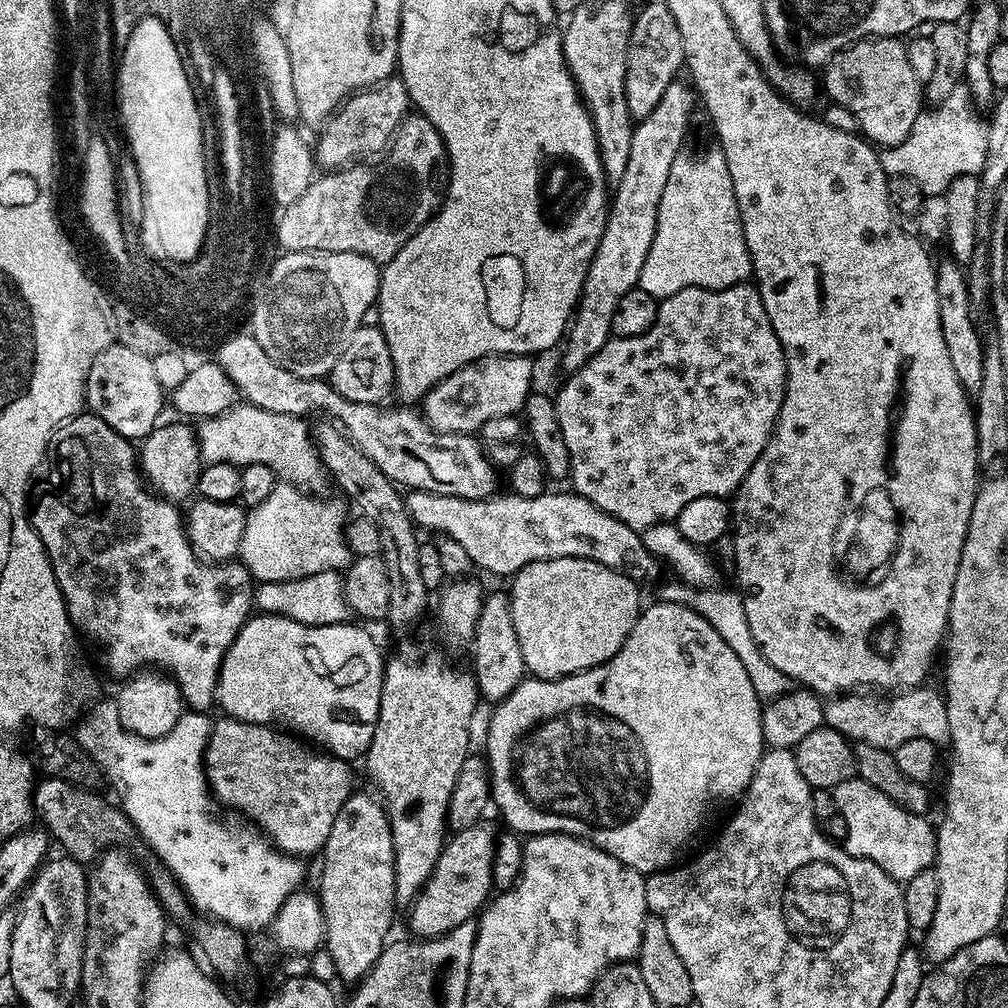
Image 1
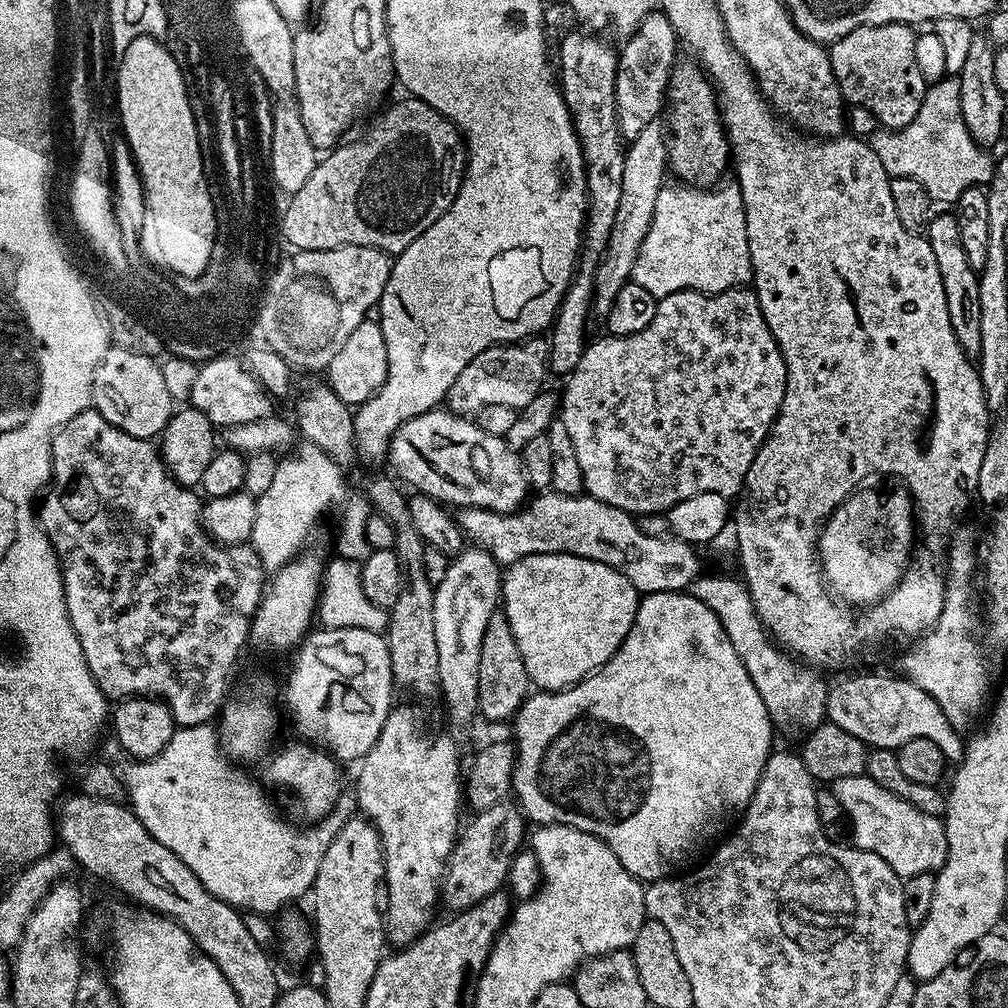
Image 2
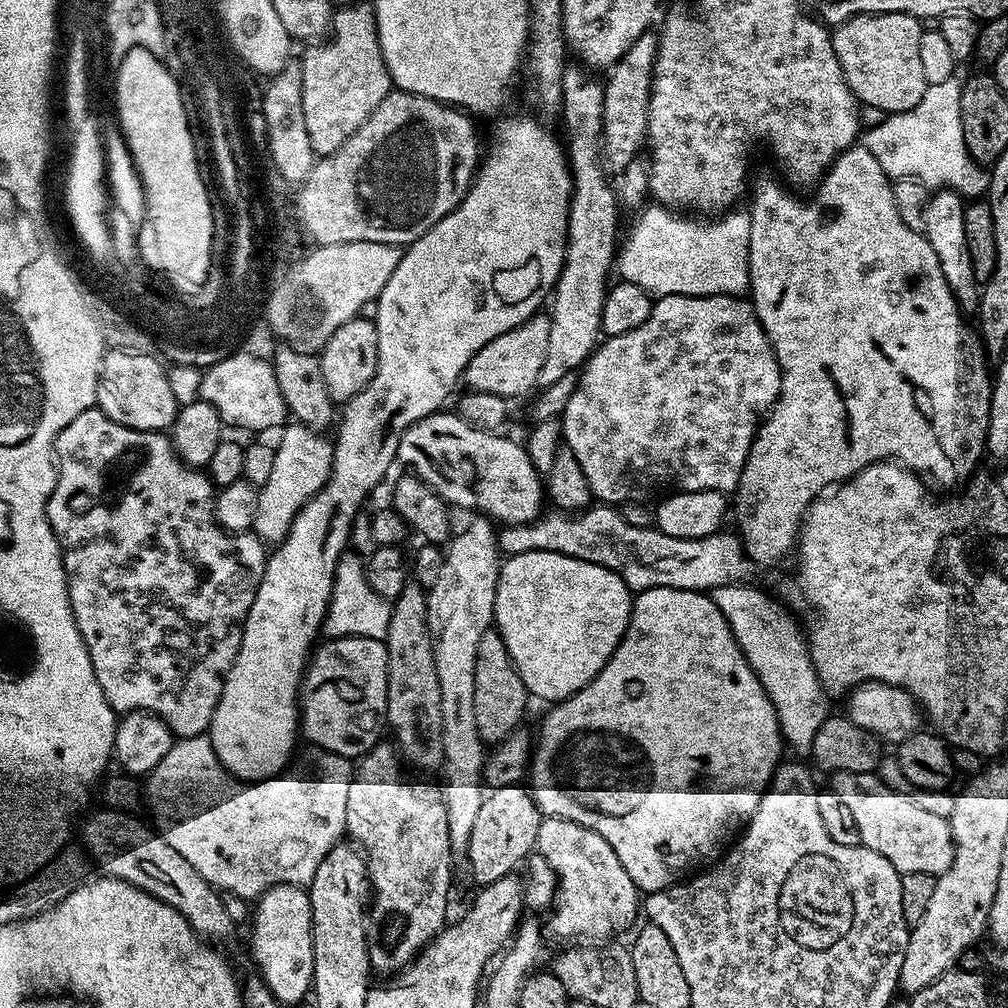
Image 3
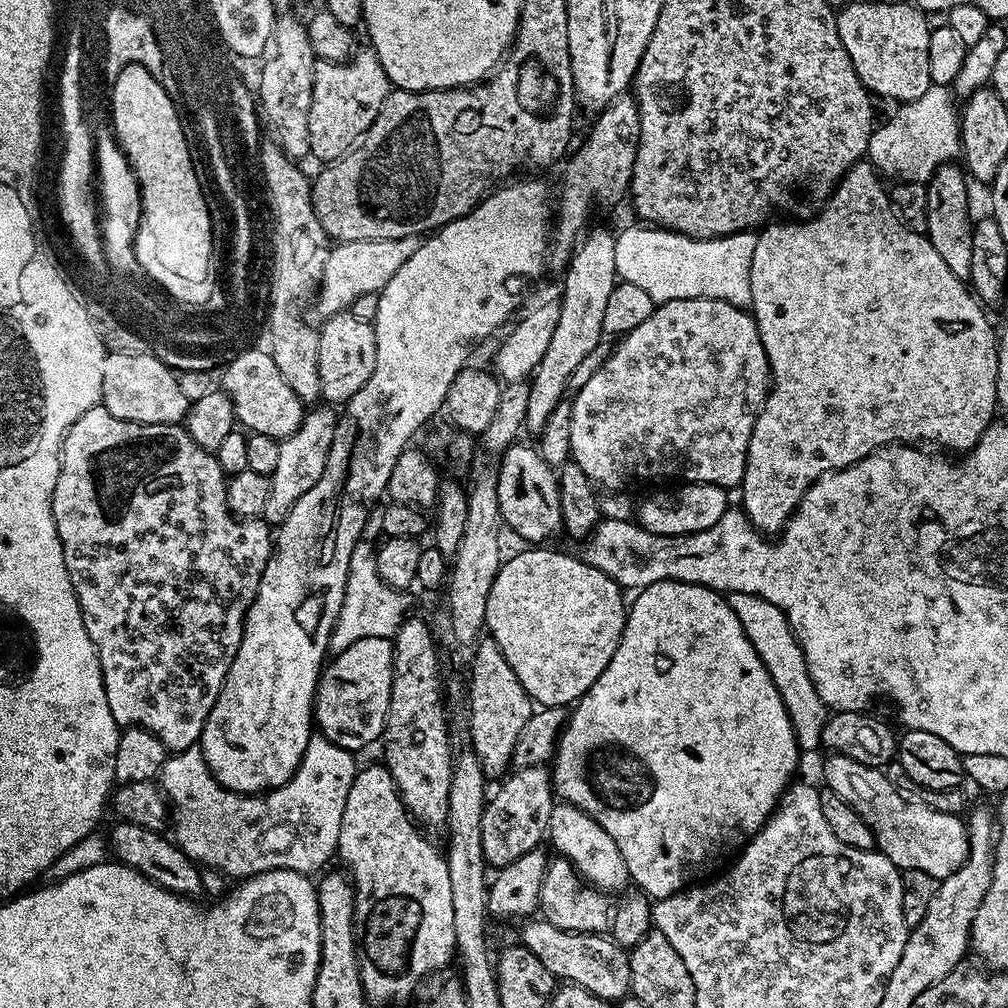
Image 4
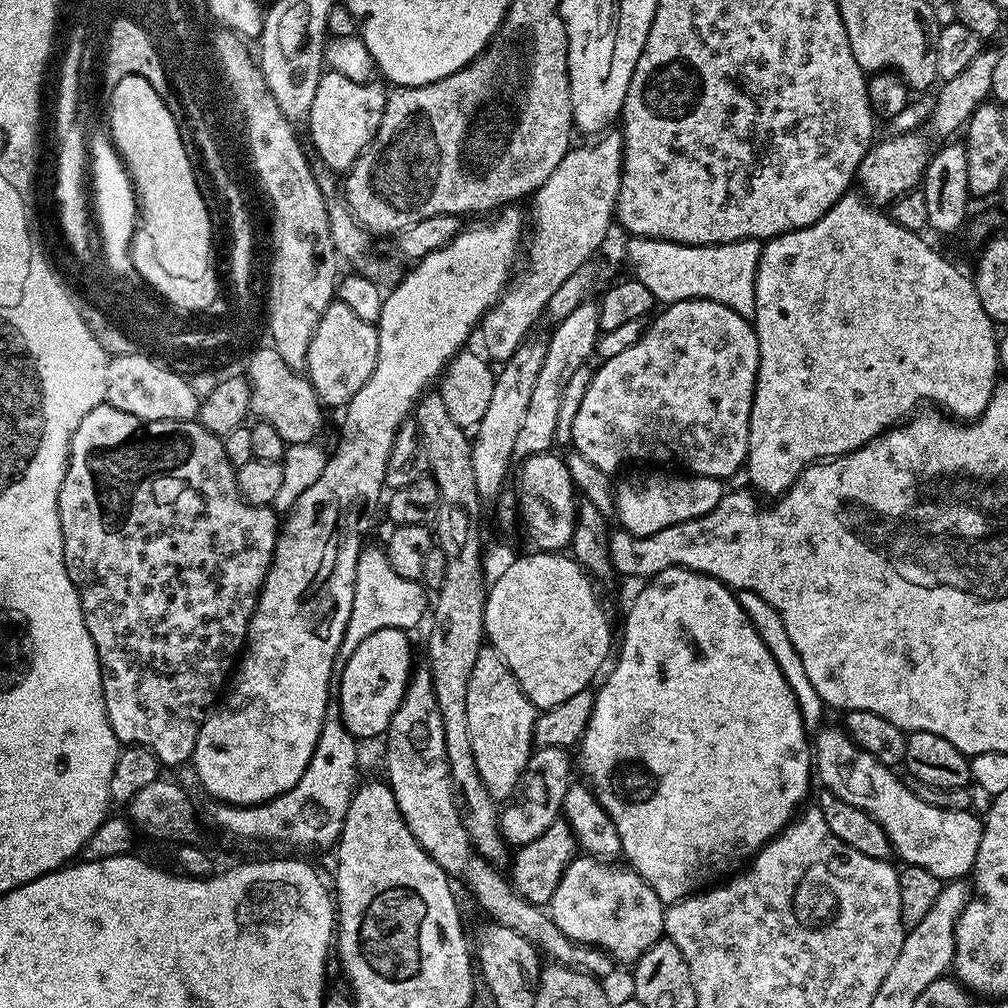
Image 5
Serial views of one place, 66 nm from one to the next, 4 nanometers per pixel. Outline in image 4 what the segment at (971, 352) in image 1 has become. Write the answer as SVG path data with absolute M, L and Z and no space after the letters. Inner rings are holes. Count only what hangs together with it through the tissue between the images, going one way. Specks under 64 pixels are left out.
M955 163L941 164L931 173L928 181L928 213L926 235L928 240L942 254L942 262L950 266L956 276L968 278L972 275L972 226L974 216L968 213L969 177Z

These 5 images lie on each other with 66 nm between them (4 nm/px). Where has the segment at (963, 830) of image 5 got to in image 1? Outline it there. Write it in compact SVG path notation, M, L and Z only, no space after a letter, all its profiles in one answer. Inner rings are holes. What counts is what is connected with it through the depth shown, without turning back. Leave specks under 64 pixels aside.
M859 778L838 782L830 791L839 819L844 819L844 828L848 831L842 839L842 847L850 854L882 866L890 878L901 882L935 865L938 832L928 816L919 816L898 806L898 802L890 802L882 790L874 790L870 782Z

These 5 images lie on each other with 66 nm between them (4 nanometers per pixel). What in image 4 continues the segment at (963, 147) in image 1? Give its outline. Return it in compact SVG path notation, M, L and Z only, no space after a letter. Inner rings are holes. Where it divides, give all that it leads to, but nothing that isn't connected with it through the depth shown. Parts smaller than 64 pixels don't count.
M933 85L928 88L922 98L907 101L899 105L898 112L884 125L875 127L872 131L867 159L873 167L876 167L881 173L884 172L910 172L912 170L926 170L926 172L935 171L941 164L949 163L961 151L959 141L959 115L952 104L951 91L945 85Z

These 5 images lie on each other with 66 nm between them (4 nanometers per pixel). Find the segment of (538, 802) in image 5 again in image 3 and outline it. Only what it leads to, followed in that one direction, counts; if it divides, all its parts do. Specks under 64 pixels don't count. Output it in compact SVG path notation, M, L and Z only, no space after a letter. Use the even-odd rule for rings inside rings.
M523 783L493 788L485 795L474 830L470 830L466 853L468 872L477 880L477 885L483 886L498 882L498 878L503 876L511 876L519 864L521 867L527 861L536 847L541 819L536 797Z

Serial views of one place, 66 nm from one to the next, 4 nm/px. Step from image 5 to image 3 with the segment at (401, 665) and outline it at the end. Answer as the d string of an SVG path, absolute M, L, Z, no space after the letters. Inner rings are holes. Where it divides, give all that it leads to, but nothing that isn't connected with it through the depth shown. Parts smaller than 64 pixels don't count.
M347 636L322 644L315 649L304 673L299 731L303 739L305 736L310 743L317 744L317 749L347 758L363 757L381 739L380 724L382 728L386 720L385 641Z

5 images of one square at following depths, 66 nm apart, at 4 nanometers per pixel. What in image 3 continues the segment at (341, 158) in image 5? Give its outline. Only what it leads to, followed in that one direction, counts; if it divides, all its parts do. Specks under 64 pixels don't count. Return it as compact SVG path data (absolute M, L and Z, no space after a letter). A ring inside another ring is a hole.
M352 4L335 13L332 18L330 35L323 42L313 43L304 52L304 60L299 61L304 74L302 84L302 114L306 114L306 134L310 134L310 146L317 157L334 154L343 144L354 135L374 114L378 102L386 98L386 94L393 91L392 76L388 73L386 62L382 58L380 39L376 29L376 13L373 5Z

